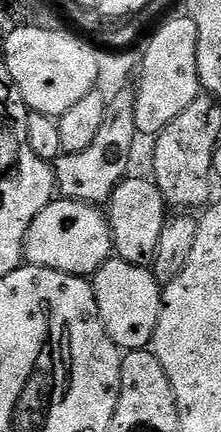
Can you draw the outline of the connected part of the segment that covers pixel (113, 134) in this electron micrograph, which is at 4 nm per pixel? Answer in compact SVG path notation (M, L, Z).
M127 86L121 90L121 94L118 94L117 98L107 102L105 122L101 122L101 130L97 130L97 138L93 138L93 143L86 150L81 150L81 154L64 154L57 157L53 162L55 187L58 195L65 200L79 200L82 204L106 205L107 201L111 199L115 187L128 177L127 167L136 135L135 89Z

